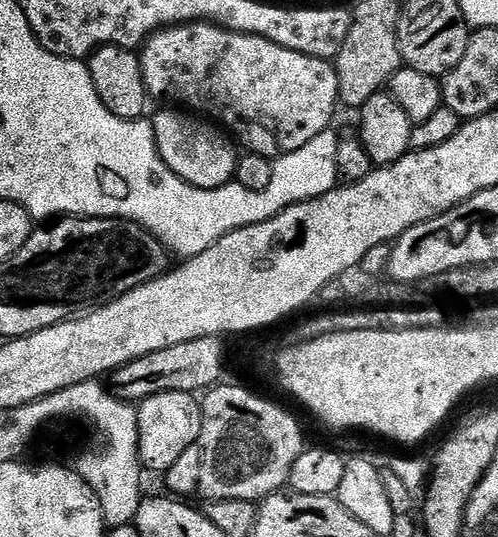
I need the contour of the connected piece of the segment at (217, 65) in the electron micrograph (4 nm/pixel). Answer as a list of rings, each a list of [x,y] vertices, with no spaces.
[[[200,21],[183,23],[150,35],[139,54],[143,81],[154,100],[166,99],[169,102],[166,104],[208,117],[222,128],[230,127],[245,142],[246,152],[271,160],[287,157],[295,153],[295,149],[303,149],[311,137],[326,134],[339,108],[339,77],[330,60],[283,49],[283,45],[275,45],[275,41],[267,41],[262,35],[226,31],[213,23]]]

